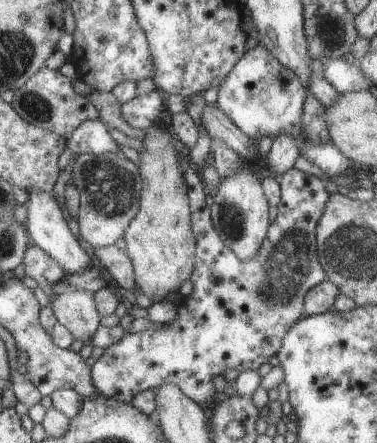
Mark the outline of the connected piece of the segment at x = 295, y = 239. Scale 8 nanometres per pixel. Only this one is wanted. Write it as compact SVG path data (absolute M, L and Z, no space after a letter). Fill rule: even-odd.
M180 160L183 175L187 182L191 210L191 225L197 240L195 267L189 276L193 284L192 293L176 306L175 319L163 323L161 328L147 329L125 335L105 349L91 368L92 384L105 397L131 403L142 391L156 389L161 384L176 384L188 398L197 402L204 410L215 406L217 390L212 383L216 376L224 376L228 370L256 371L262 364L277 355L283 345L287 330L303 316L306 293L327 278L326 271L319 261L317 247L317 224L323 215L329 192L326 181L307 174L295 167L278 176L281 184L281 199L277 218L269 226L256 256L241 261L236 253L224 244L211 219L211 207L206 205L206 192L200 169L189 166Z

